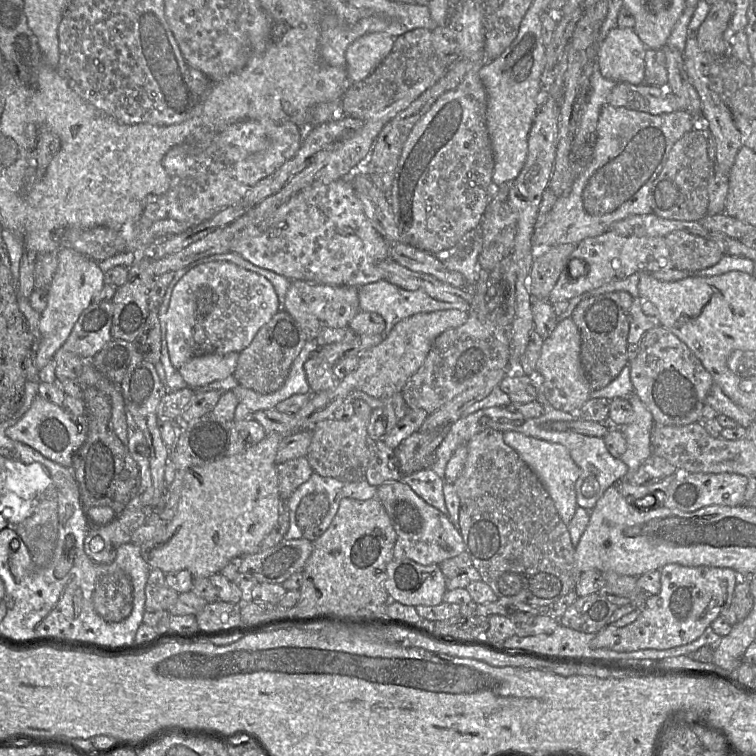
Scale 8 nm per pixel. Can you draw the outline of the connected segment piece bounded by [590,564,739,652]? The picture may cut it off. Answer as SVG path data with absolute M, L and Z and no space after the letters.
M668 564L660 569L660 591L648 596L638 618L622 627L605 626L591 640L592 649L631 652L644 649L665 650L696 640L720 616L732 600L738 574L727 567L685 567Z

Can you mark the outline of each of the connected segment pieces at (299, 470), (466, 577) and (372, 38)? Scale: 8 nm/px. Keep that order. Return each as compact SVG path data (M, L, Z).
M299 457L276 465L281 500L288 500L292 493L305 483L313 473L306 457Z
M466 551L454 558L441 562L439 568L445 578L447 591L466 588L471 582L481 580L478 570Z
M373 32L352 42L345 51L350 83L361 81L371 74L390 53L394 41L387 33Z

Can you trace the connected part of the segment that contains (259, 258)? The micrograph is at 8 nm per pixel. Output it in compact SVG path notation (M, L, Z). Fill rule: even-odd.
M341 177L293 195L265 227L248 227L234 236L230 252L288 280L360 288L382 280L378 263L389 257L389 243L367 219L350 178Z

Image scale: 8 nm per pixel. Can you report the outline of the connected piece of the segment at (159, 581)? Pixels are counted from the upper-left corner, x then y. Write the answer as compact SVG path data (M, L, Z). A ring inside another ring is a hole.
M151 569L145 587L145 611L167 611L175 605L179 593L171 589L165 581L165 573Z

